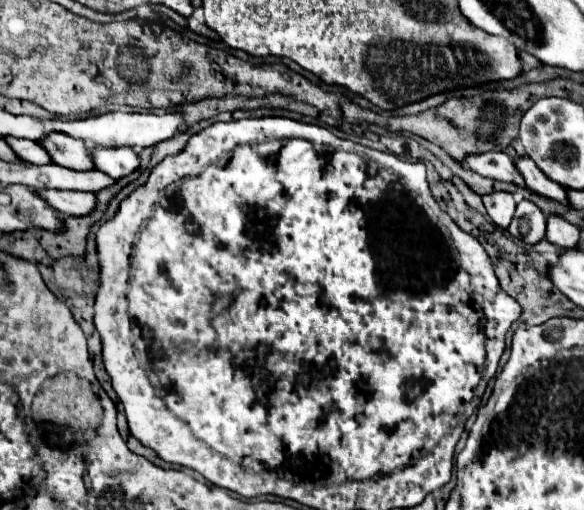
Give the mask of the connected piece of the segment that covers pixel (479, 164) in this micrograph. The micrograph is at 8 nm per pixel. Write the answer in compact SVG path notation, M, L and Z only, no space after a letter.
M484 152L484 154L468 154L464 158L464 166L486 176L492 180L502 182L514 182L518 186L524 186L522 174L516 170L512 158L504 152Z

